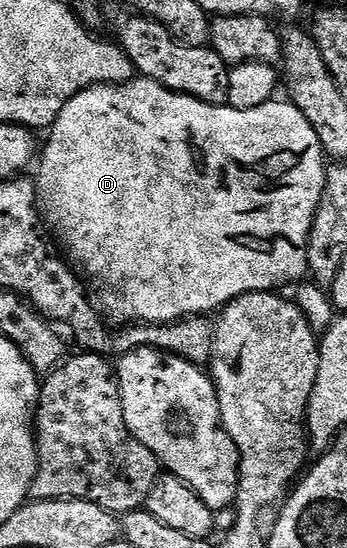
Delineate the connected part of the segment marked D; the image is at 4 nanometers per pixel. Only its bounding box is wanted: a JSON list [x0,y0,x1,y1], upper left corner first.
[34,76,326,324]

